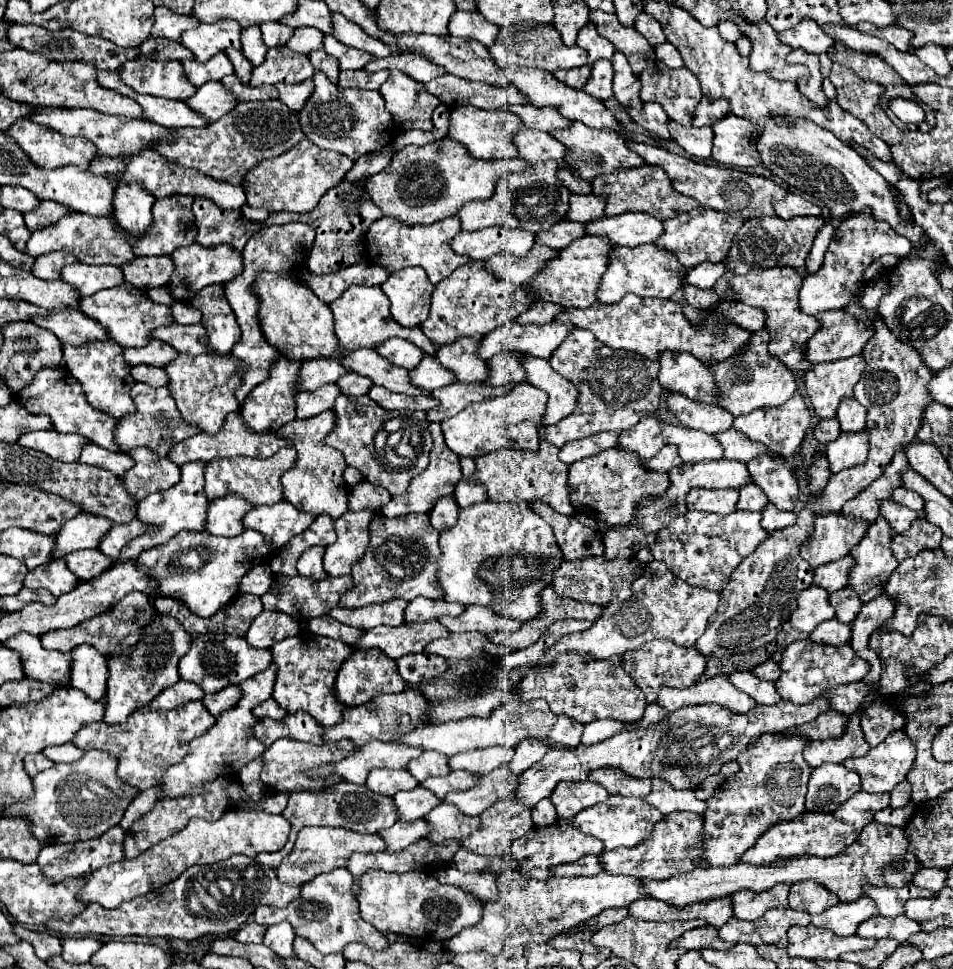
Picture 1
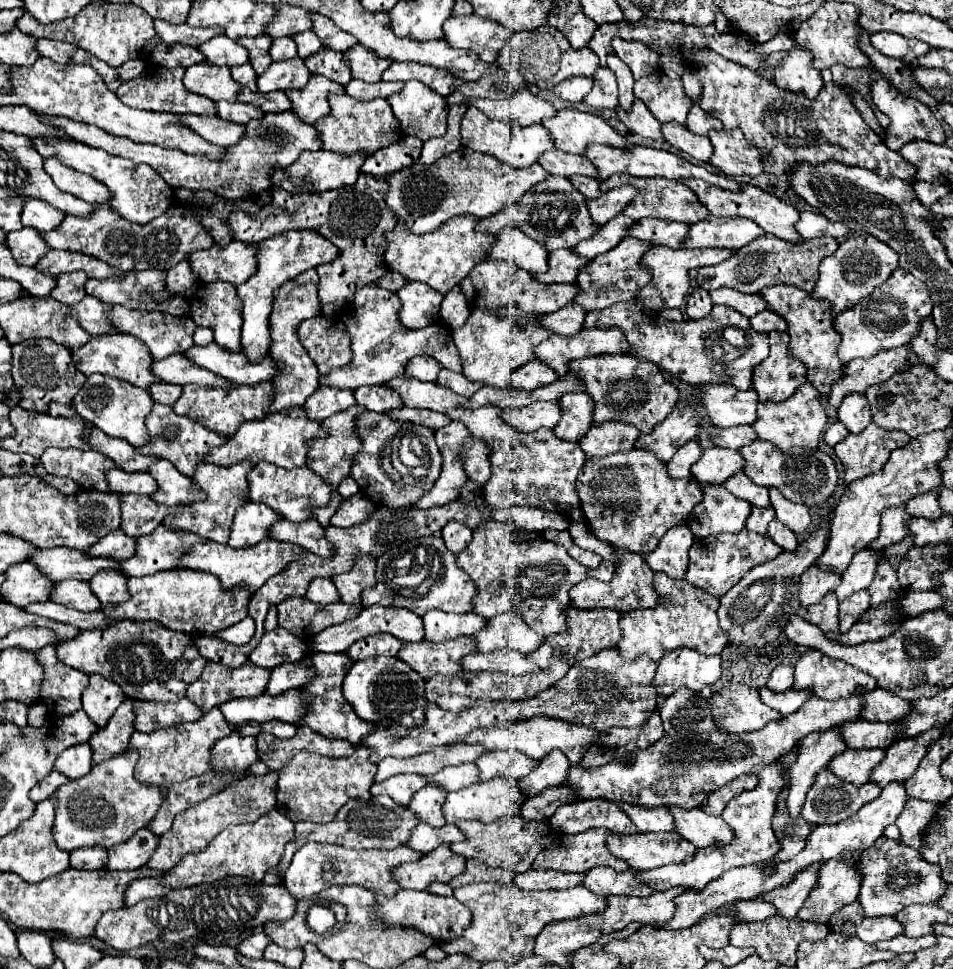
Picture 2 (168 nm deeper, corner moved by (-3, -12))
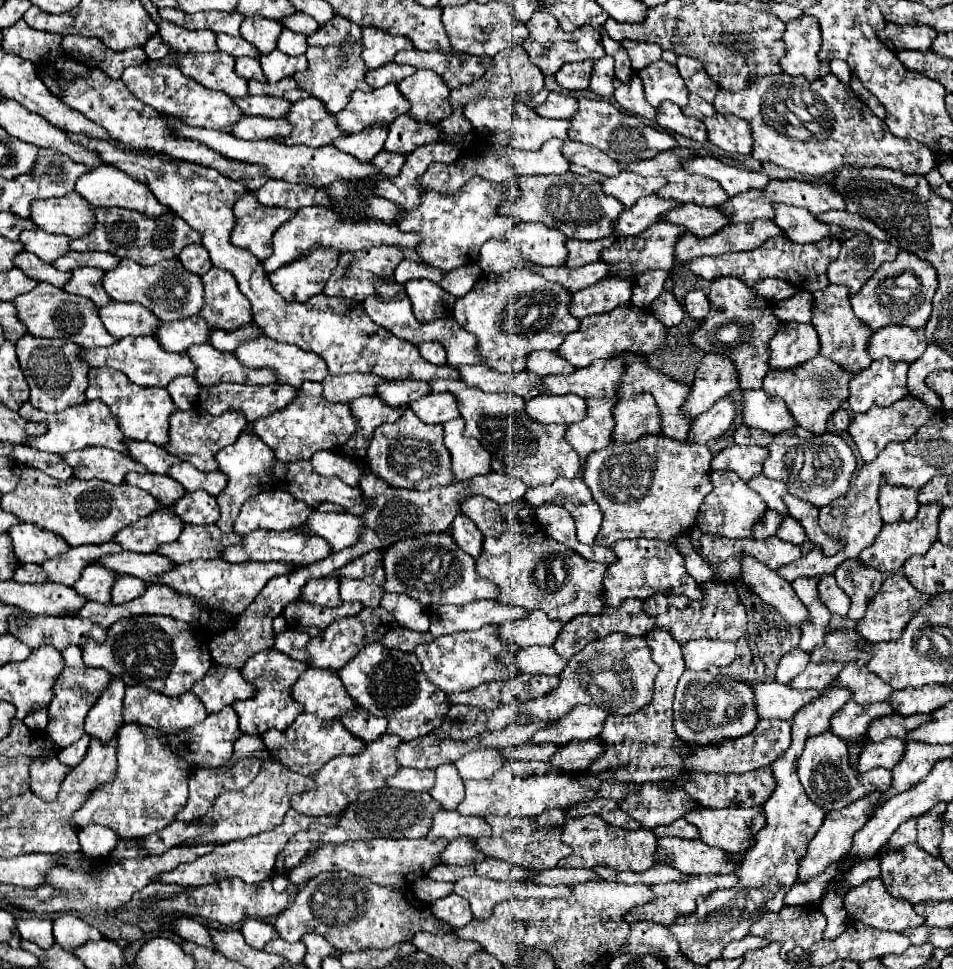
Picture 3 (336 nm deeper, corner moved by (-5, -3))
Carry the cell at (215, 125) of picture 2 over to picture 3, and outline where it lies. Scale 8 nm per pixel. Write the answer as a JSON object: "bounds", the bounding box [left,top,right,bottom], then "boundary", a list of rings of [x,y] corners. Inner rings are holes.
{"bounds":[230,116,288,140],"boundary":[[[242,116],[236,124],[232,124],[230,134],[242,140],[264,140],[272,136],[284,136],[288,132],[288,124],[284,120],[272,120],[264,116]]]}

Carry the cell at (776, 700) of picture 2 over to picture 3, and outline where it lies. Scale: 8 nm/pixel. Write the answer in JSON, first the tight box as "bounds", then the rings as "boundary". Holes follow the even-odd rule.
{"bounds":[788,664,842,690],"boundary":[[[808,664],[802,674],[798,674],[788,686],[794,690],[818,690],[828,688],[828,680],[840,672],[842,664]]]}

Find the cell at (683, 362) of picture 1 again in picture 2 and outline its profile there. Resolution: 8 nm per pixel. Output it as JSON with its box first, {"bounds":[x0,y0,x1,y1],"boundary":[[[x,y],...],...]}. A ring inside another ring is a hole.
{"bounds":[700,385,758,427],"boundary":[[[700,385],[700,401],[716,427],[752,425],[756,421],[758,395],[754,389],[738,391],[732,385]]]}

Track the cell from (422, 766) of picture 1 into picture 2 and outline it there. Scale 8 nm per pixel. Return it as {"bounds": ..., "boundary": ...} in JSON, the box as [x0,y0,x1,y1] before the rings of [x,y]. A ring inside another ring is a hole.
{"bounds":[432,763,478,791],"boundary":[[[462,763],[456,767],[444,767],[432,777],[432,783],[446,787],[448,791],[458,791],[462,787],[470,787],[478,783],[478,767],[474,763]]]}

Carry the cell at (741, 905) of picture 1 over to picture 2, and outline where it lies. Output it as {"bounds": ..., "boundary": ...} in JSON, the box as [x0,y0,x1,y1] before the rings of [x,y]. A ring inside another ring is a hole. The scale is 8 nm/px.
{"bounds":[762,869,818,917],"boundary":[[[804,869],[794,875],[794,881],[790,885],[778,887],[770,893],[764,893],[762,899],[776,905],[778,913],[782,917],[794,917],[802,903],[806,901],[810,889],[814,889],[814,881],[818,879],[818,869]]]}

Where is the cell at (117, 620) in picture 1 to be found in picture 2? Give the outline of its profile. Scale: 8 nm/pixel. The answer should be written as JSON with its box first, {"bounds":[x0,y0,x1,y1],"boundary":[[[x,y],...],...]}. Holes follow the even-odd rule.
{"bounds":[58,621,206,703],"boundary":[[[118,621],[104,631],[82,631],[74,641],[58,645],[58,659],[86,675],[98,673],[118,683],[126,697],[162,703],[180,701],[186,687],[206,667],[206,659],[198,653],[192,635],[170,631],[158,621]]]}

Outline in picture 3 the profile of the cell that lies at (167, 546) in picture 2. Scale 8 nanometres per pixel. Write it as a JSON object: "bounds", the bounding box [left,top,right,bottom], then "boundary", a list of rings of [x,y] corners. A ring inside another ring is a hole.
{"bounds":[158,524,242,564],"boundary":[[[184,524],[184,530],[176,542],[160,544],[158,554],[166,556],[172,564],[184,564],[198,558],[220,558],[220,548],[228,544],[238,544],[242,538],[236,532],[222,534],[216,524]]]}

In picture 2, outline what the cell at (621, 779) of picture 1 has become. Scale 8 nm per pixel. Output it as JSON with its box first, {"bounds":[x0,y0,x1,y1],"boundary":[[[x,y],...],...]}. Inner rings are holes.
{"bounds":[620,805,674,833],"boundary":[[[620,805],[622,811],[634,821],[634,825],[640,829],[640,833],[660,833],[660,831],[674,831],[674,817],[670,809],[656,807],[656,809],[644,809],[638,805]]]}

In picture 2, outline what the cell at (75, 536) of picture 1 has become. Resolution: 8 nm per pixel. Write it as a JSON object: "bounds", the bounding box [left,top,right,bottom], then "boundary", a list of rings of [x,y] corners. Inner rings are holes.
{"bounds":[86,529,136,561],"boundary":[[[118,529],[114,533],[108,533],[106,537],[102,537],[102,541],[92,545],[90,549],[86,549],[86,555],[124,561],[126,557],[134,555],[134,545],[136,545],[136,537],[126,537],[126,533],[122,533]]]}

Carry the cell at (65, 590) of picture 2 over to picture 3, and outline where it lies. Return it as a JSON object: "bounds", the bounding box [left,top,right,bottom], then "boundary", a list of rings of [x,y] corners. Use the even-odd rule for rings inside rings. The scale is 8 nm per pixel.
{"bounds":[72,564,116,604],"boundary":[[[90,564],[90,566],[86,566],[82,570],[80,580],[72,588],[80,596],[84,596],[86,600],[108,604],[110,602],[112,576],[116,576],[116,574],[114,572],[108,572],[108,568],[100,568],[98,564]]]}

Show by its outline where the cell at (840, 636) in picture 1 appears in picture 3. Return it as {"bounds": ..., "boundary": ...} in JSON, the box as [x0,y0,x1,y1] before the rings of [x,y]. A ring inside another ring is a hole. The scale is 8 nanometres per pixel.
{"bounds":[854,572,930,642],"boundary":[[[902,572],[890,574],[882,588],[878,590],[878,594],[870,600],[864,618],[858,620],[854,632],[858,636],[862,636],[868,642],[882,642],[882,640],[896,640],[900,636],[900,632],[904,630],[904,624],[908,624],[908,620],[912,620],[912,616],[916,616],[920,604],[926,604],[930,600],[930,596],[924,596],[922,592],[918,592],[916,588],[912,588],[912,584],[906,580],[906,576]]]}

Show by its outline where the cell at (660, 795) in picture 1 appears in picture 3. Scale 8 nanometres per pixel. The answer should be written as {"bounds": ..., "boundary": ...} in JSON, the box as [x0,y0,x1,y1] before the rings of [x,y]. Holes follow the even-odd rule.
{"bounds":[684,808,760,852],"boundary":[[[724,808],[724,810],[694,810],[688,812],[688,816],[684,816],[690,824],[694,824],[700,830],[700,838],[714,848],[724,848],[726,852],[742,852],[754,846],[754,838],[748,832],[748,824],[752,822],[752,818],[760,812],[760,808]]]}

